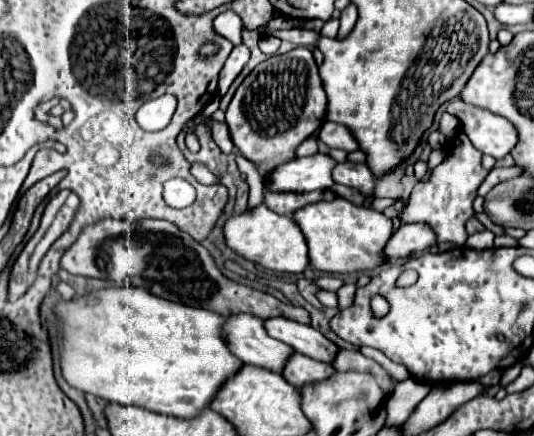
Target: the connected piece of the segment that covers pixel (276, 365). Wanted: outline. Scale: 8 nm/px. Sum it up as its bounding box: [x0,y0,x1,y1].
[224,314,296,372]

